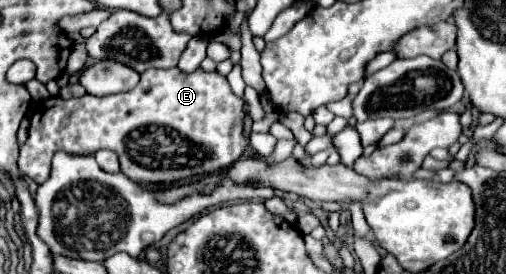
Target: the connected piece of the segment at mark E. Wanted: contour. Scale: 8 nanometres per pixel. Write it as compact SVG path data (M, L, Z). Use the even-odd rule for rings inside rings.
M177 66L169 70L149 68L141 74L139 84L129 92L119 92L103 98L85 94L71 100L53 96L39 102L31 116L29 136L21 146L19 170L41 184L49 178L51 158L57 150L67 154L95 154L97 150L107 148L119 156L121 170L135 182L187 182L195 180L197 176L229 168L243 156L243 152L249 148L249 138L243 132L245 116L245 100L233 94L227 78L217 70L205 72L197 68L195 72L185 74Z

